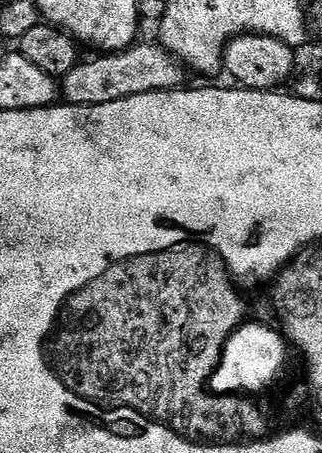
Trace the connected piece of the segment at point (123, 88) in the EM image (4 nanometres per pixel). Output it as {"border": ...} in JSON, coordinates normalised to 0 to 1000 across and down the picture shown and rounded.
{"border":[[[419,93],[401,106],[370,115],[332,115],[295,121],[295,132],[258,130],[233,150],[211,155],[211,163],[189,170],[186,212],[208,230],[245,230],[248,234],[311,234],[323,225],[373,225],[373,216],[410,216],[422,208],[460,208],[463,203],[522,203],[543,194],[568,192],[581,183],[581,152],[562,132],[531,124],[500,95],[441,97]]]}

